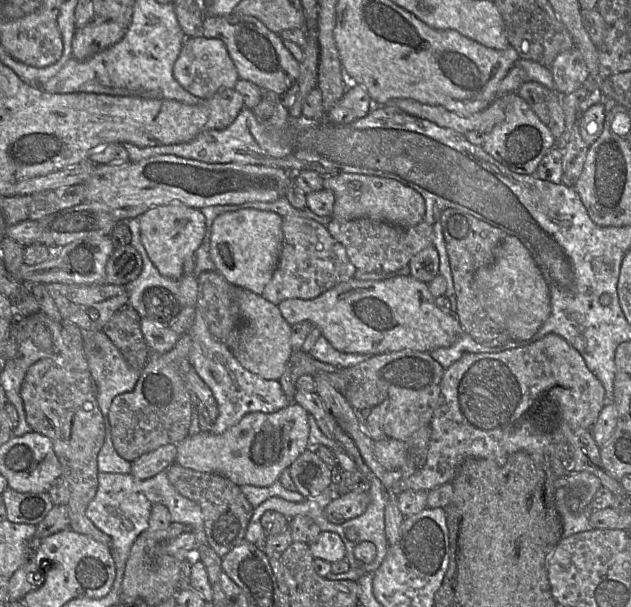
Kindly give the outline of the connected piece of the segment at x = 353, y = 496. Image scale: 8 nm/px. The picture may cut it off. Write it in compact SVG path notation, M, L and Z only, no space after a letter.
M347 491L338 494L325 508L326 518L335 524L356 518L367 509L370 497L367 491Z

